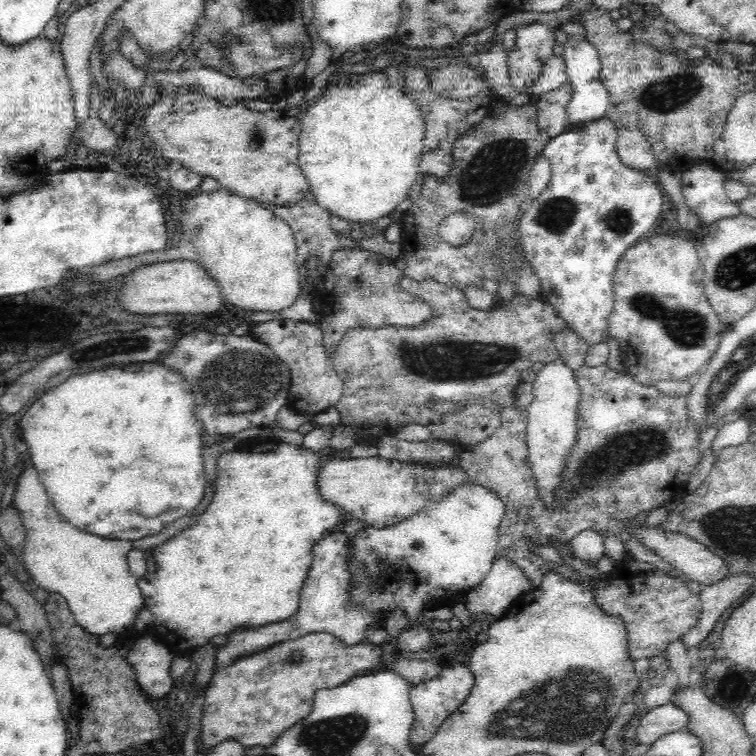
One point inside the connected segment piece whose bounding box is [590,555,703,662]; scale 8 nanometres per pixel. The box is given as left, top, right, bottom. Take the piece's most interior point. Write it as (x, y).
(657, 608)

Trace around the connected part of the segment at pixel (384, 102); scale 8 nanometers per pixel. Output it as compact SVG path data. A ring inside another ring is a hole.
M362 74L356 78L356 84L354 86L332 86L330 90L326 89L324 94L322 93L320 98L316 98L309 106L302 109L298 114L300 119L301 132L299 136L299 156L298 165L308 180L308 187L310 187L310 194L313 197L314 203L317 204L323 210L329 212L332 216L338 216L346 222L357 225L358 222L372 222L377 218L384 218L390 215L392 210L395 210L399 204L406 200L410 193L410 188L414 186L417 180L420 178L419 168L422 161L425 138L425 122L421 115L421 111L418 105L410 100L402 91L400 86L390 86L386 76L384 74Z

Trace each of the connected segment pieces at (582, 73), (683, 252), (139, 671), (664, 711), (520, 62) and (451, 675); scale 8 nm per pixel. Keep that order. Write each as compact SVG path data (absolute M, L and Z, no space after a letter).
M568 40L563 45L564 54L562 58L569 78L568 87L571 90L571 96L564 106L565 117L568 126L575 127L605 116L609 105L609 92L601 81L601 64L597 50L587 40L584 40L584 42Z
M658 234L658 236L654 235L644 241L636 242L632 248L628 248L620 260L619 268L616 270L616 280L614 280L614 308L612 314L608 317L607 334L611 338L616 338L620 346L621 361L625 366L624 372L634 377L636 381L640 381L640 384L652 387L658 380L694 380L718 348L719 342L726 331L723 329L724 324L718 320L716 313L710 310L711 306L707 296L704 294L704 286L702 286L702 274L704 274L704 268L693 244L676 236Z
M139 636L130 650L125 650L124 658L150 699L167 695L177 683L170 675L174 654L157 637Z
M671 702L648 709L640 720L640 726L637 728L634 738L640 745L650 747L666 733L685 730L687 720L685 712Z
M530 23L516 31L515 45L508 54L510 82L516 91L521 92L531 85L539 77L543 64L554 55L552 46L556 44L556 30L558 27L550 26L550 24Z
M452 663L440 675L428 682L424 681L418 686L411 687L410 700L413 710L412 728L410 728L411 745L415 749L432 740L438 727L446 720L463 702L473 685L473 676L469 666L464 663Z

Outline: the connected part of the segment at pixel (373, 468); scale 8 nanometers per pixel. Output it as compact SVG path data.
M326 454L315 474L315 487L320 500L346 510L347 517L362 520L365 526L388 528L411 514L418 514L426 499L438 498L446 489L466 481L464 471L452 464L432 468L421 464L406 464L397 460L372 456L354 459L334 459Z

